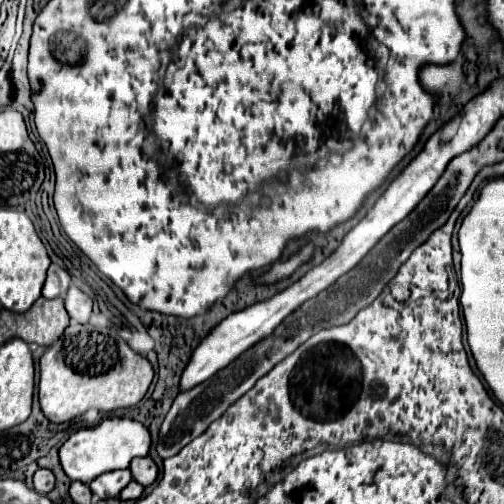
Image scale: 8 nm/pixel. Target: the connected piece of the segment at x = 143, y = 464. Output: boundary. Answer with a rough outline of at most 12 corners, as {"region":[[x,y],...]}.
{"region":[[135,458],[129,470],[133,480],[151,486],[159,468],[151,458]]}

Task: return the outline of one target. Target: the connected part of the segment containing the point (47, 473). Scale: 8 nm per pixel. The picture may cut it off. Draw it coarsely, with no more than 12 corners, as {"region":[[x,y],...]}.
{"region":[[41,468],[33,484],[41,496],[55,488],[51,470]]}

